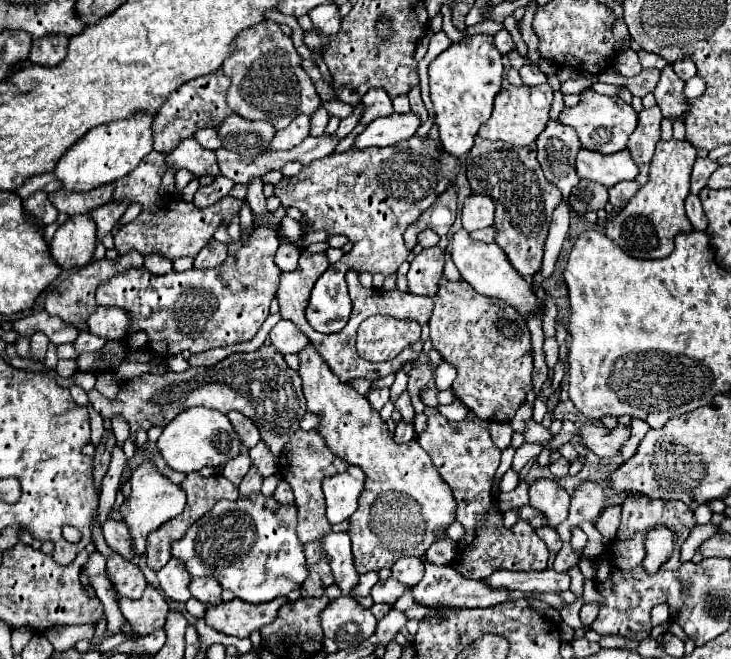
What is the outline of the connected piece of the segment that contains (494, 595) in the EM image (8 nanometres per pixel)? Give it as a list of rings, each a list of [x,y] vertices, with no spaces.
[[[423,557],[423,563],[425,563],[425,575],[423,579],[411,589],[413,591],[413,597],[421,603],[421,605],[427,605],[427,607],[435,607],[435,605],[445,605],[445,607],[493,607],[493,605],[499,605],[499,603],[505,603],[509,601],[509,591],[507,589],[491,589],[487,587],[487,583],[483,581],[471,581],[471,579],[465,579],[463,575],[459,575],[453,567],[435,567],[433,563],[427,563],[427,559]]]

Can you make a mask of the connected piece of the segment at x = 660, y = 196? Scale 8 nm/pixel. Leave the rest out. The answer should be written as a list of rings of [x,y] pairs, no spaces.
[[[659,141],[651,171],[649,183],[643,185],[637,195],[625,205],[625,209],[605,223],[605,235],[613,239],[627,255],[637,259],[663,259],[673,251],[675,235],[691,231],[691,223],[685,215],[685,199],[689,195],[691,167],[695,163],[697,151],[687,141]]]

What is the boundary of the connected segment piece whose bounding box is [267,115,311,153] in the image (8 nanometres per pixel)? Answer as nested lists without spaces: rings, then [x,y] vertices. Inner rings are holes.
[[[299,115],[295,121],[291,121],[291,125],[283,131],[275,133],[275,139],[269,145],[269,151],[281,151],[281,149],[293,149],[295,145],[299,145],[311,129],[311,117],[309,115]]]

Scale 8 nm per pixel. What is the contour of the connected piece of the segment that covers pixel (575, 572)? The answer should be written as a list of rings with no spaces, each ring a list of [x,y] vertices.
[[[577,565],[569,569],[569,575],[571,575],[571,591],[575,593],[575,597],[581,597],[581,593],[583,593],[583,583],[585,583],[585,577],[581,575],[581,571],[579,571],[579,567],[577,567]]]

